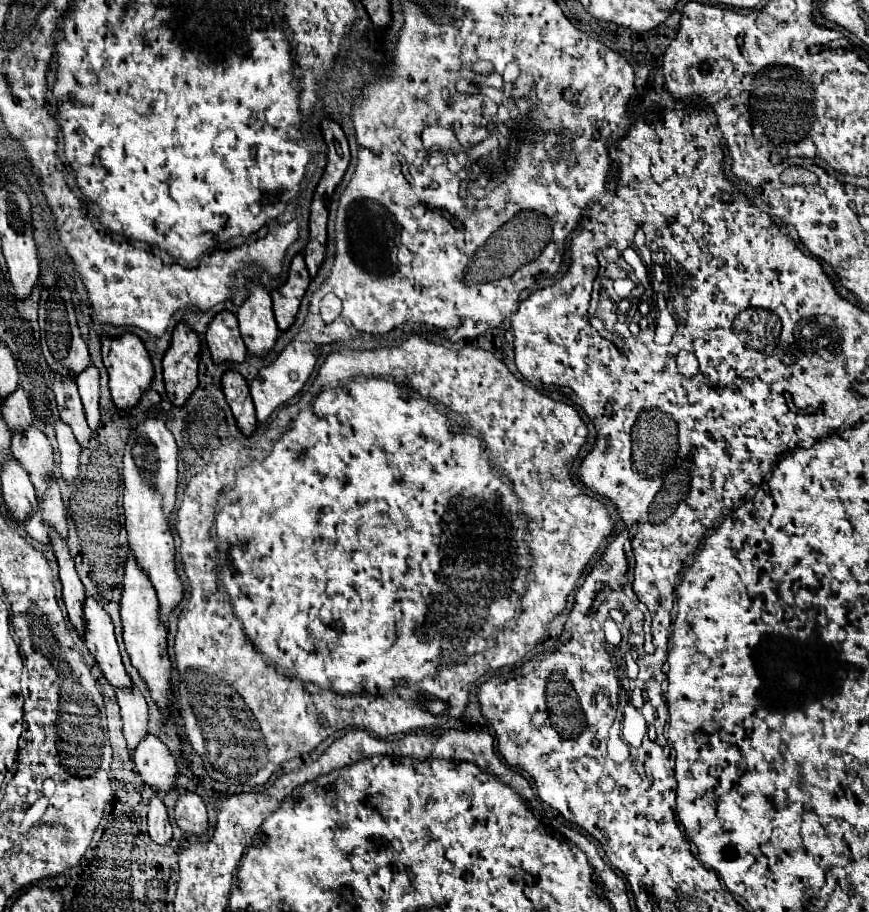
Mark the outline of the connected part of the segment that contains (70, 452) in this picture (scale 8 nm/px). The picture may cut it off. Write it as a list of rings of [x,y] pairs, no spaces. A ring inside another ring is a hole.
[[[63,421],[55,423],[55,431],[57,431],[59,453],[61,453],[61,477],[67,483],[73,483],[77,479],[77,473],[79,473],[79,453],[81,453],[81,447],[75,441],[73,431],[69,429],[69,425],[65,425]]]

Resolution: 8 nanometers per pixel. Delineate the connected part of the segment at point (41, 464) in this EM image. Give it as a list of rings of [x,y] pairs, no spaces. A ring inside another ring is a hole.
[[[35,425],[27,433],[15,433],[11,439],[11,451],[21,465],[25,465],[25,471],[29,473],[37,501],[41,501],[41,493],[45,491],[45,477],[53,477],[53,449],[45,433],[41,433]]]

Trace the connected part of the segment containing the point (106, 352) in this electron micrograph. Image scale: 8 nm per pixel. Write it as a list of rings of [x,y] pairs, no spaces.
[[[121,335],[121,337],[103,337],[101,339],[101,355],[103,355],[103,365],[109,373],[109,389],[111,389],[111,397],[113,403],[119,411],[129,411],[133,409],[141,395],[151,387],[153,381],[153,365],[151,365],[151,357],[143,345],[143,341],[137,335]]]

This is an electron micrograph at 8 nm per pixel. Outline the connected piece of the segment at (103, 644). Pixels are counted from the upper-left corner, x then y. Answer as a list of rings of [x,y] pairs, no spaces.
[[[91,597],[85,601],[85,625],[87,625],[85,645],[93,655],[95,663],[101,667],[103,677],[109,681],[113,689],[129,691],[131,677],[127,675],[121,663],[119,647],[113,635],[113,623],[107,611]]]

